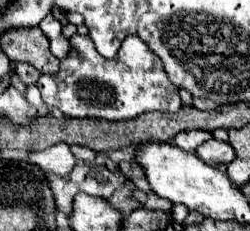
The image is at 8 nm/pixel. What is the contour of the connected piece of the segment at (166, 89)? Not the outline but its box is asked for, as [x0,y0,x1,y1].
[37,35,181,121]

